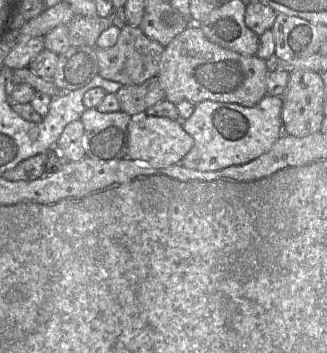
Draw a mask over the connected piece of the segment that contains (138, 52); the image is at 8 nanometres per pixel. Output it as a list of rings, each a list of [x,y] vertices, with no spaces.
[[[126,24],[121,28],[114,46],[110,48],[95,46],[99,75],[122,85],[140,85],[152,77],[157,77],[164,48],[157,41],[147,37],[140,27]]]

